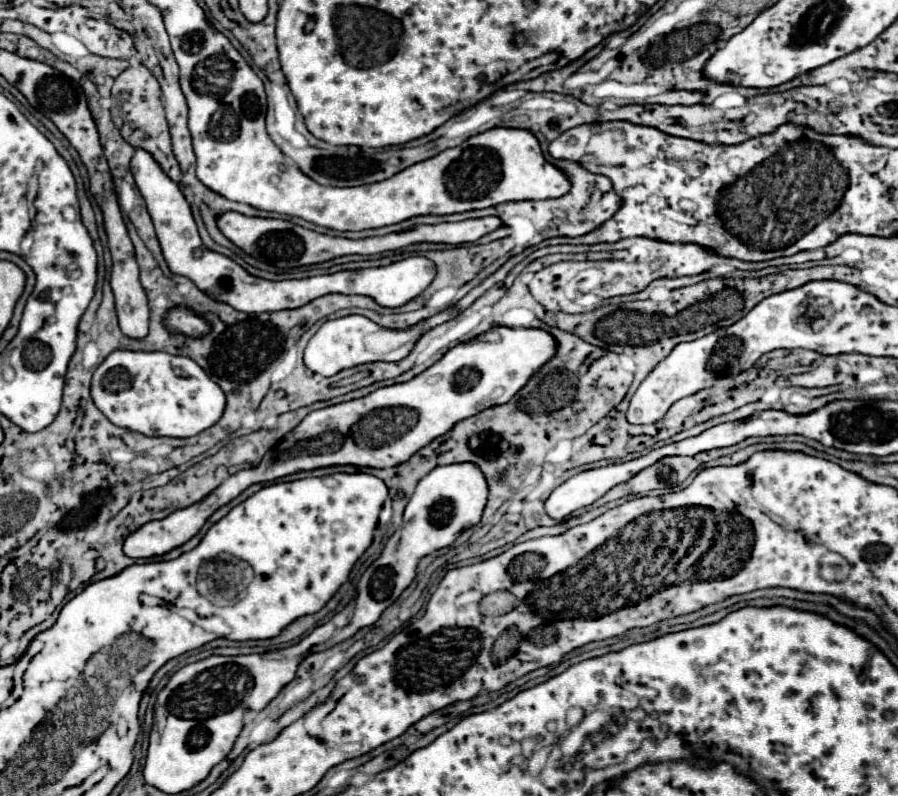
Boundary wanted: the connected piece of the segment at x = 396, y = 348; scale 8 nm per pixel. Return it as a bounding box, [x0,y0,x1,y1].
[304,263,508,377]

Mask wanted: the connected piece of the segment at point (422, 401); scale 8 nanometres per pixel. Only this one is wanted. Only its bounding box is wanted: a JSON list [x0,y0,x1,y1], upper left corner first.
[124,327,556,559]

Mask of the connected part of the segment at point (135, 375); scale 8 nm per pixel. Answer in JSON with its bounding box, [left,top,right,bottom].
[92,351,226,437]

